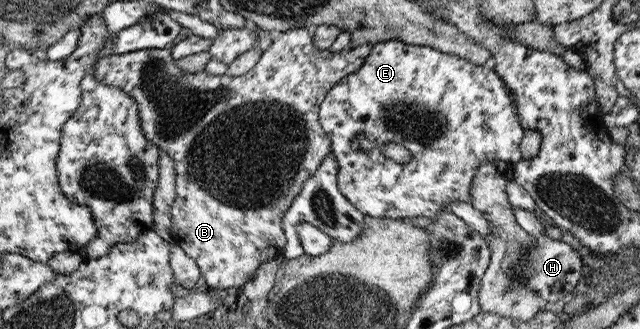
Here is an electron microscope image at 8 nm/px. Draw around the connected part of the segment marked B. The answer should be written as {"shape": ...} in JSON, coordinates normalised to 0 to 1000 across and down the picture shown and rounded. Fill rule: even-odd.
{"shape":[[[473,79],[472,85],[458,85],[439,103],[431,103],[427,134],[409,158],[408,176],[398,210],[394,210],[377,231],[358,231],[358,225],[345,225],[345,231],[330,231],[320,216],[311,219],[286,219],[275,198],[275,185],[269,173],[267,143],[231,146],[219,155],[205,155],[189,164],[161,161],[161,173],[147,195],[148,234],[158,252],[186,264],[214,301],[217,313],[217,359],[220,362],[220,389],[225,395],[227,419],[233,432],[245,441],[255,462],[261,465],[275,517],[275,593],[270,605],[267,629],[267,717],[269,736],[280,745],[298,787],[305,793],[313,818],[314,842],[320,848],[323,878],[333,878],[342,888],[370,888],[398,836],[402,818],[411,793],[430,787],[433,775],[439,775],[445,748],[447,723],[442,705],[442,660],[445,644],[473,571],[473,556],[489,532],[498,511],[498,502],[508,483],[508,474],[517,465],[517,426],[508,407],[502,374],[498,371],[500,316],[506,304],[516,267],[520,267],[528,249],[533,249],[539,231],[561,216],[566,198],[570,198],[577,158],[583,152],[583,131],[573,131],[558,143],[538,146],[533,155],[517,158],[516,149],[495,149],[489,134],[488,109],[489,85]]]}

